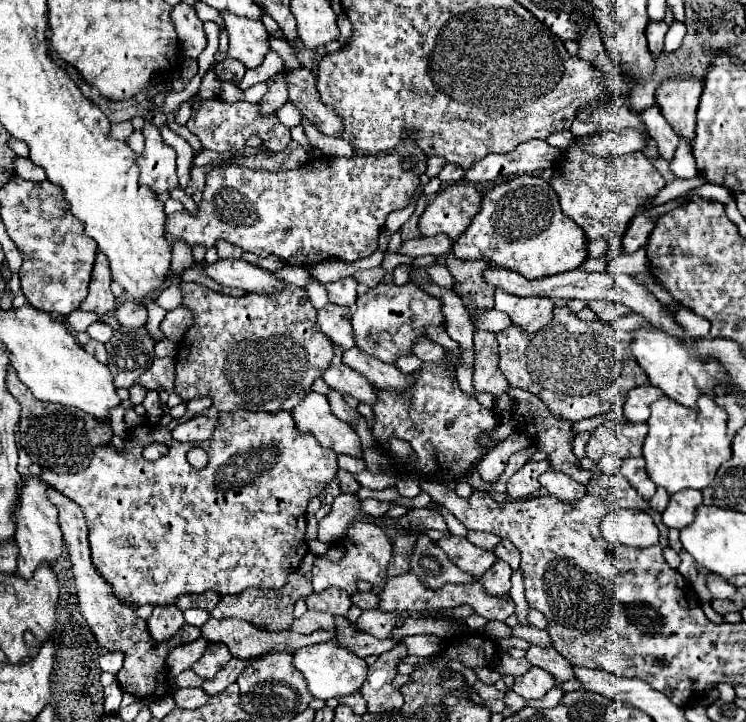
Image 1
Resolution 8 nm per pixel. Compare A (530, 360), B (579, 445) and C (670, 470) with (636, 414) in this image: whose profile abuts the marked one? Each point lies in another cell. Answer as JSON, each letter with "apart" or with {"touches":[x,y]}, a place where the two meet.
{"A":{"touches":[630,390]},"B":"apart","C":{"touches":[649,407]}}

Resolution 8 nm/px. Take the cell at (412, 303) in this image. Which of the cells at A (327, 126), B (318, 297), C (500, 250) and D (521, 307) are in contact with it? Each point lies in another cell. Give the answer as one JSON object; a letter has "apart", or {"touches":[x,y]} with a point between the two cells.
{"A":"apart","B":"apart","C":"apart","D":"apart"}

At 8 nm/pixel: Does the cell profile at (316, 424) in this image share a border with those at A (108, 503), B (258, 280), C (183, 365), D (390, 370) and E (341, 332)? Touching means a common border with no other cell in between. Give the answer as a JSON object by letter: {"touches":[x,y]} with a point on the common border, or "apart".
{"A":{"touches":[311,435]},"B":"apart","C":{"touches":[300,400]},"D":"apart","E":"apart"}

